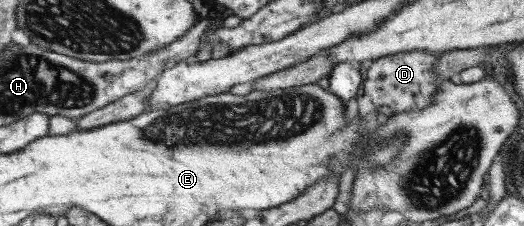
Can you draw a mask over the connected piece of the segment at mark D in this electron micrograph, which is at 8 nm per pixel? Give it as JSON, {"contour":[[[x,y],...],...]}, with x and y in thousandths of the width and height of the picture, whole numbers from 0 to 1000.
{"contour":[[[796,217],[748,243],[719,252],[706,270],[706,292],[695,323],[687,398],[706,429],[718,487],[727,513],[805,482],[823,451],[826,412],[838,389],[844,350],[826,341],[823,296],[830,283],[840,235],[821,235]]]}

